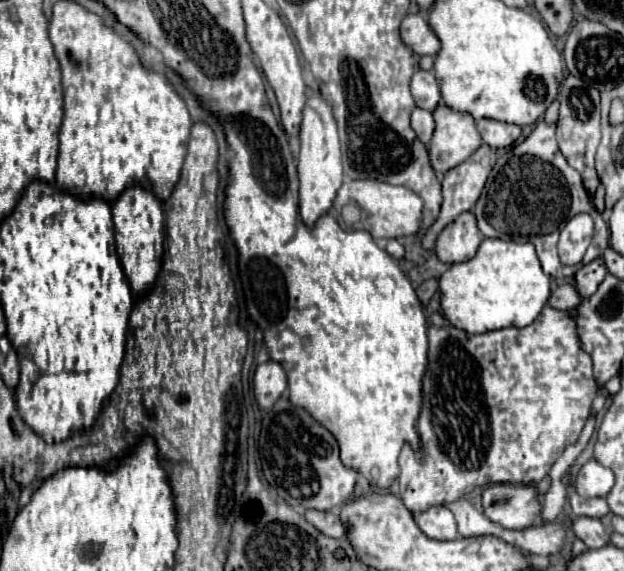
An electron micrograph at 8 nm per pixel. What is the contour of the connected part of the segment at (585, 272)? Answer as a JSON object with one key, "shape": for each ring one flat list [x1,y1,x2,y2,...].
{"shape":[[594,259,592,263,580,267,574,275,576,283,576,291,580,291,580,297,590,297,596,293,598,285,604,281,606,275,606,267,604,267,604,259]]}

